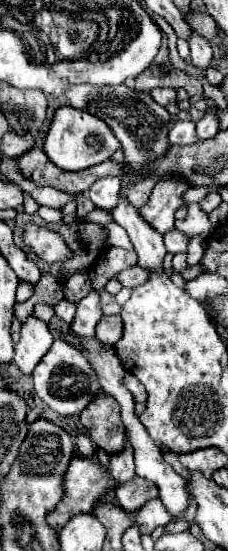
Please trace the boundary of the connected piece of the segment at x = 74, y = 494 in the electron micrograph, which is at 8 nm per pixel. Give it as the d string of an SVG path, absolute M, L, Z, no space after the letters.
M73 456L63 474L63 500L59 500L55 510L47 514L47 524L53 530L63 528L63 524L77 512L91 512L93 504L111 488L115 488L115 480L111 480L107 468L99 462Z

